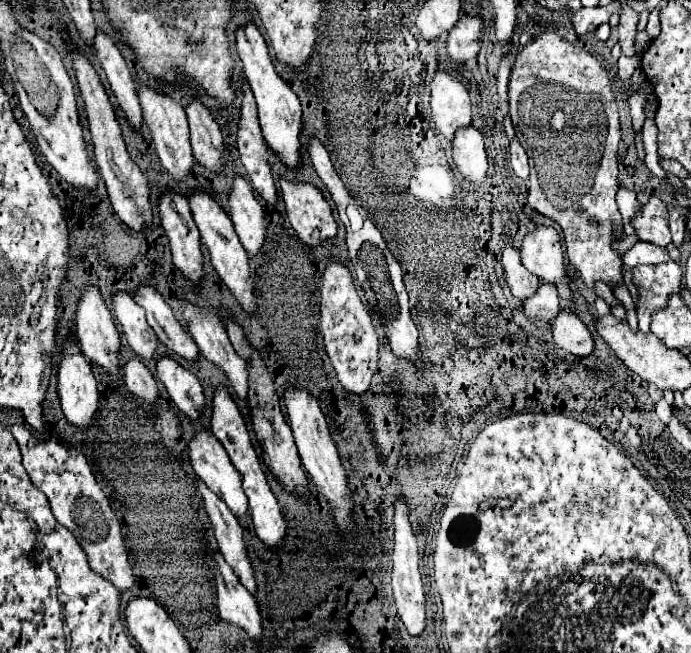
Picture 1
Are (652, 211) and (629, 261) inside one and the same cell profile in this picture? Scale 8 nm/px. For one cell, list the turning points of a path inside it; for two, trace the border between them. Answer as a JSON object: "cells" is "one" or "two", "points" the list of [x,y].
{"cells":"two","points":[[638,241],[645,241],[666,248]]}

